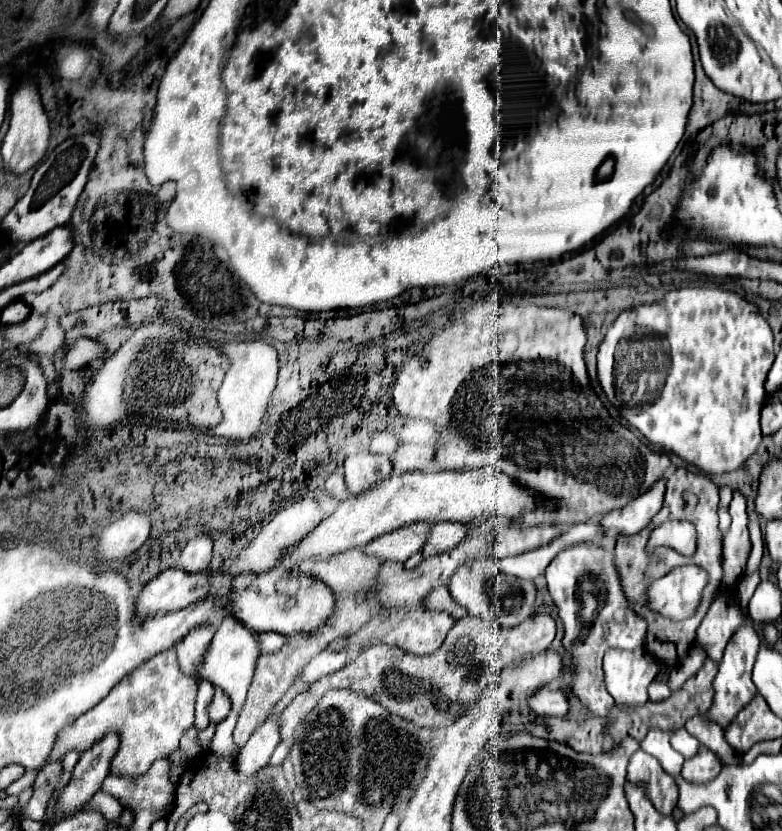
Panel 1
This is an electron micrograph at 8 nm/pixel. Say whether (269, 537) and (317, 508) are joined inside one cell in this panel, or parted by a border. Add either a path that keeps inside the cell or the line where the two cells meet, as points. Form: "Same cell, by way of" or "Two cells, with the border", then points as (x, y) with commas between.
Same cell, by way of (269, 534)

